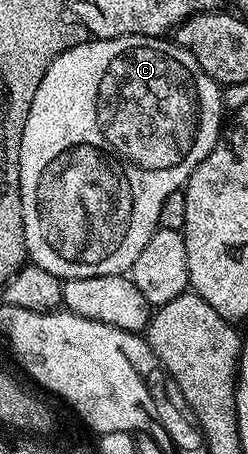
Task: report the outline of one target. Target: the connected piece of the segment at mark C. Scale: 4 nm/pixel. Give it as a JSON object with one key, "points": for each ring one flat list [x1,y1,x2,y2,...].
{"points":[[123,35,113,39,92,37,62,52,48,66,42,77,42,85,38,85,38,93,34,93,34,101,30,105,30,113,26,117,20,142,20,200,28,259,61,281,131,272,134,261,138,261,138,253,146,249,146,241,150,241,152,234,160,227,162,201,166,201,170,193,181,190,187,184,195,167,220,141,222,134,220,118,224,115,224,99,220,96,220,91,221,84,215,83,209,77,206,69,202,69,202,65,194,61,194,57,185,47,168,37,154,35]]}

